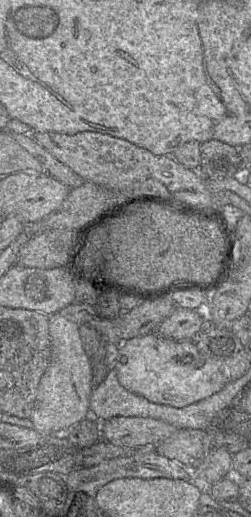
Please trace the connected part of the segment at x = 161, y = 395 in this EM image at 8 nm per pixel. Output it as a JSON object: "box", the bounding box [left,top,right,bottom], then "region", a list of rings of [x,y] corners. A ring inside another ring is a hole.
{"box":[112,332,228,408],"region":[[[156,332],[123,341],[112,367],[119,383],[128,391],[150,402],[175,408],[184,408],[208,398],[228,383],[217,363],[201,354],[194,340],[176,341]]]}

